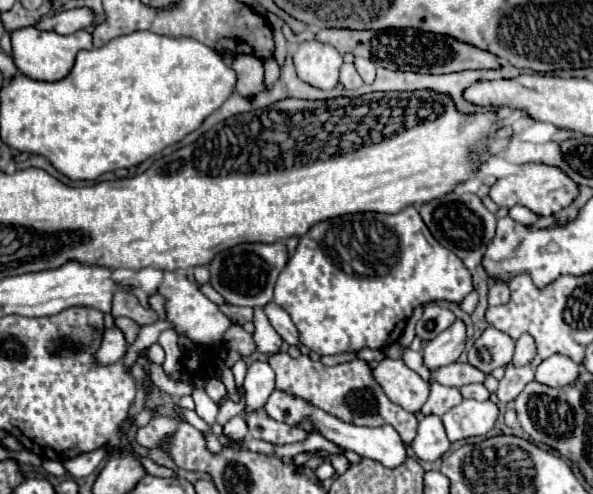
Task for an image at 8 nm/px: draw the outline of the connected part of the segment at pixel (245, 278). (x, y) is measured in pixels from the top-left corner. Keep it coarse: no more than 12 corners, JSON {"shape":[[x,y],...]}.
{"shape":[[283,242],[237,244],[209,262],[227,304],[263,308]]}

